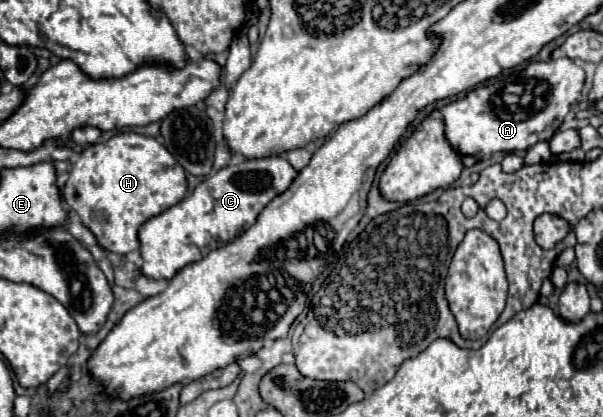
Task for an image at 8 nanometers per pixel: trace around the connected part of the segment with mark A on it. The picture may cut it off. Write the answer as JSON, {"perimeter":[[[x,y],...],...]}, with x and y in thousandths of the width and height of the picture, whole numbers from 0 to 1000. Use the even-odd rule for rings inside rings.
{"perimeter":[[[942,137],[876,151],[869,175],[852,170],[842,185],[836,180],[826,194],[813,194],[809,204],[793,204],[789,213],[773,223],[773,233],[736,252],[730,261],[736,281],[736,324],[763,372],[809,376],[813,367],[823,362],[872,362],[889,343],[909,338],[917,326],[935,290],[939,271],[952,257],[952,247],[959,247],[959,237],[965,237],[965,209],[968,209],[968,165],[959,161]]]}

